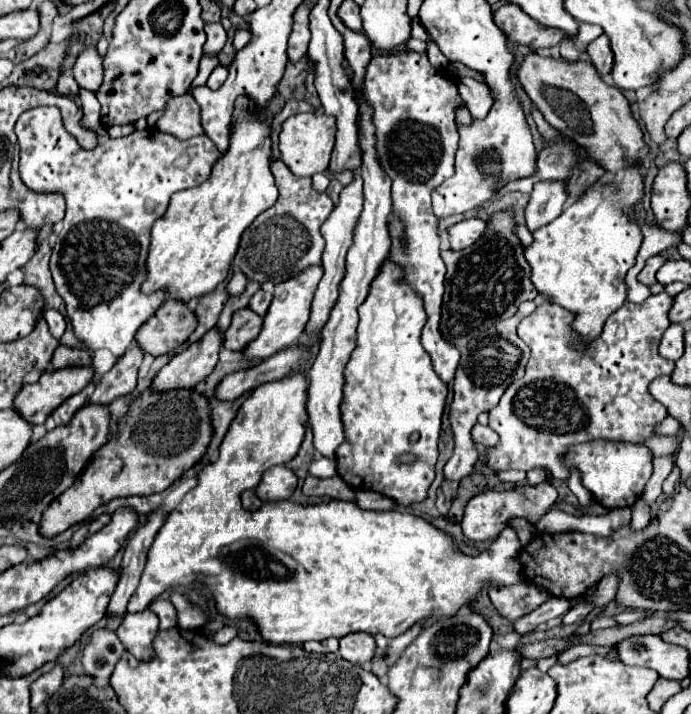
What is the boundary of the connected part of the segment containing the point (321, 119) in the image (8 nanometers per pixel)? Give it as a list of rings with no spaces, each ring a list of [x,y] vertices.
[[[298,113],[284,121],[280,133],[280,153],[282,161],[296,177],[312,177],[316,173],[324,173],[330,163],[332,147],[334,147],[334,133],[336,133],[336,119],[328,117],[326,113]]]

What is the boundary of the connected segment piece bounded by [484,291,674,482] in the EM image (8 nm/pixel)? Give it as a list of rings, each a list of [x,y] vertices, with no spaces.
[[[664,291],[658,295],[650,295],[642,305],[624,301],[624,305],[616,309],[612,317],[608,317],[600,337],[586,343],[582,351],[574,349],[574,345],[582,343],[582,337],[572,329],[572,321],[576,315],[554,303],[538,305],[538,309],[518,325],[518,337],[530,347],[526,373],[522,379],[508,385],[500,403],[490,411],[490,427],[498,433],[500,439],[494,447],[486,449],[486,467],[490,467],[492,471],[530,471],[542,467],[550,471],[554,481],[564,482],[569,478],[570,471],[560,457],[570,445],[586,443],[592,439],[644,443],[646,439],[654,437],[654,427],[666,418],[668,412],[662,403],[658,403],[650,395],[648,385],[652,379],[672,373],[674,369],[674,361],[668,361],[658,353],[660,339],[670,327],[668,311],[672,301],[674,299]]]

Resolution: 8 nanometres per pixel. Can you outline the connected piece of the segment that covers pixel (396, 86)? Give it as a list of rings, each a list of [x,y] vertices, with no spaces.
[[[396,51],[374,55],[364,77],[364,95],[372,105],[376,125],[376,153],[382,169],[392,179],[392,219],[390,219],[390,259],[402,265],[404,281],[422,297],[428,323],[422,329],[422,345],[430,353],[434,371],[442,381],[454,379],[460,351],[440,335],[440,303],[444,293],[444,261],[440,257],[438,219],[432,211],[430,193],[454,173],[454,153],[458,149],[456,77],[448,69],[434,69],[426,53]]]

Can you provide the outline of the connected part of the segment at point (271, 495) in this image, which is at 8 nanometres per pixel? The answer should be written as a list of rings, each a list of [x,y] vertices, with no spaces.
[[[278,465],[278,467],[272,467],[268,469],[258,487],[256,487],[256,495],[264,501],[264,503],[270,503],[270,501],[284,501],[284,499],[290,499],[294,489],[296,489],[296,475],[292,469],[288,469],[286,465]]]

